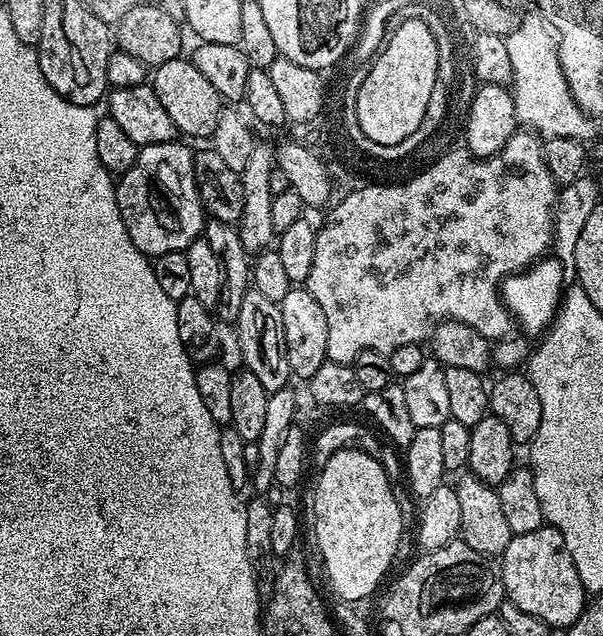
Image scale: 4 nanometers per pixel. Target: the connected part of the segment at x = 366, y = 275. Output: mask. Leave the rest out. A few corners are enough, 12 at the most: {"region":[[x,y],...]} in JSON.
{"region":[[533,132],[366,185],[317,226],[327,361],[468,323],[551,248]]}

